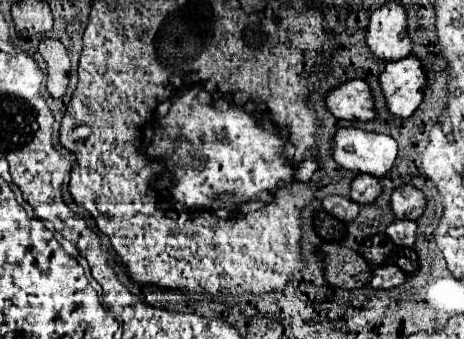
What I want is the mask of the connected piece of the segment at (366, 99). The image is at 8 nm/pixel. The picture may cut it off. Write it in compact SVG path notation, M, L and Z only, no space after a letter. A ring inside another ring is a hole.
M350 80L340 84L328 96L328 108L336 118L368 122L376 118L376 106L370 86L364 80Z

